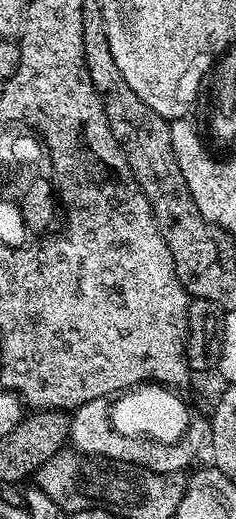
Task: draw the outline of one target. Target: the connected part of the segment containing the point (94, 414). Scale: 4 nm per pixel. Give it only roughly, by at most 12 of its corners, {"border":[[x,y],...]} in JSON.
{"border":[[109,398],[70,417],[70,445],[154,473],[183,474],[205,448],[188,430],[175,445],[123,437],[111,425]]}

